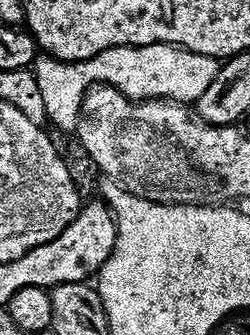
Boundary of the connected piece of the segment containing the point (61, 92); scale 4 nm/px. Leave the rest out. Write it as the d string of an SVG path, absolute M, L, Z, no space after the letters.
M159 43L149 47L115 47L98 57L87 59L81 63L64 63L61 59L40 57L37 58L34 64L34 74L39 88L42 89L42 98L46 105L48 123L51 126L56 126L60 131L72 133L75 132L80 120L82 101L91 87L97 85L116 87L125 97L133 101L171 99L173 103L192 105L195 104L197 99L202 97L202 93L206 89L210 89L212 78L218 77L221 66L221 60L206 59L193 51L185 51L182 47L173 47L171 43Z

